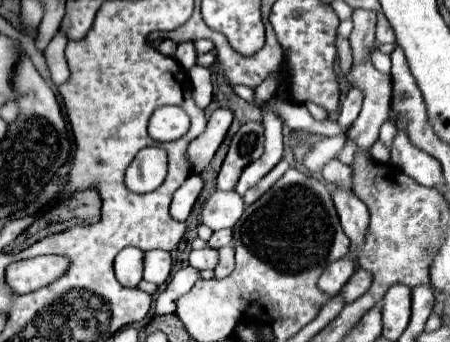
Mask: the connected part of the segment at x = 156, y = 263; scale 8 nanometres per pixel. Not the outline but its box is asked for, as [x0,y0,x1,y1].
[144,250,172,286]

